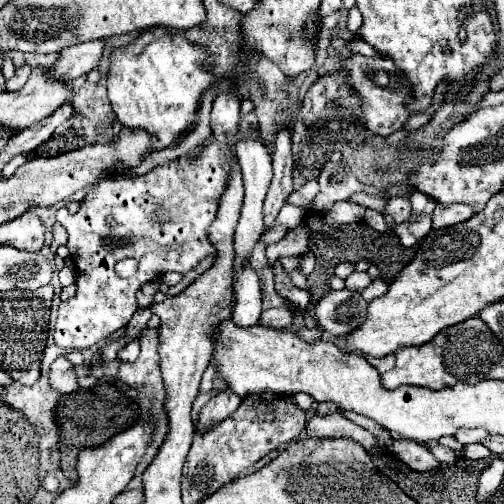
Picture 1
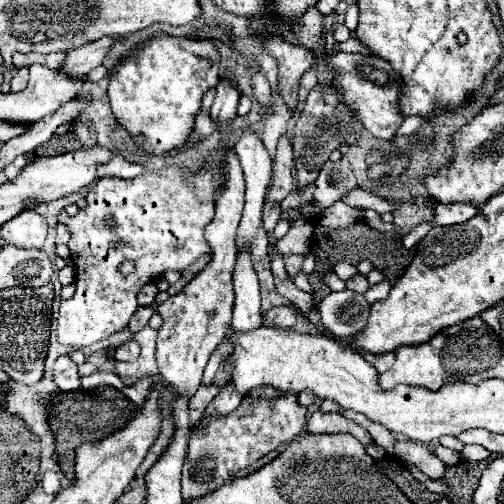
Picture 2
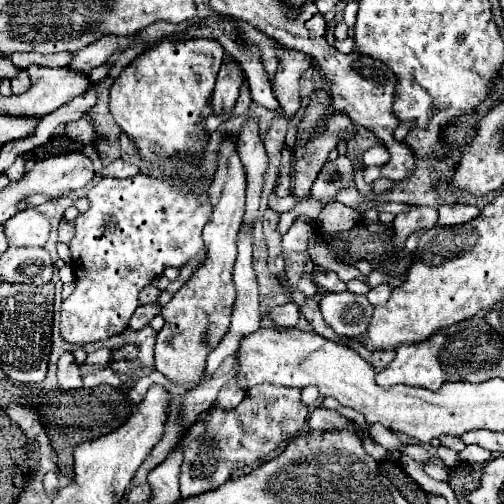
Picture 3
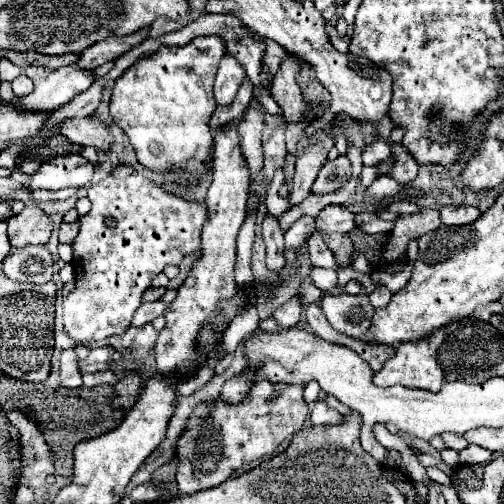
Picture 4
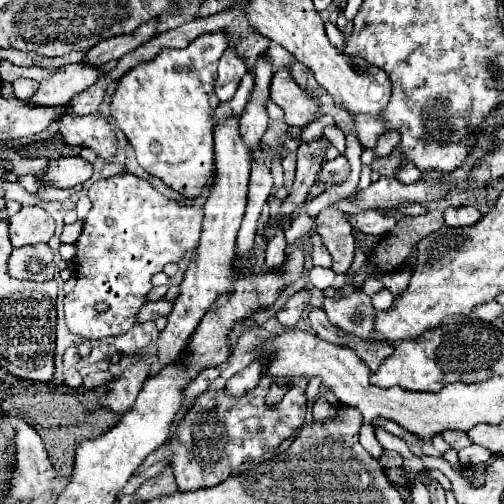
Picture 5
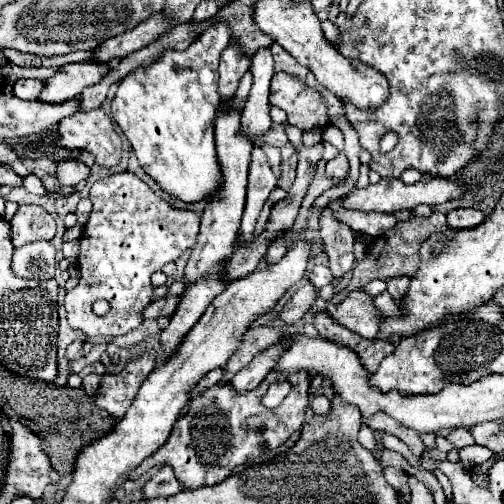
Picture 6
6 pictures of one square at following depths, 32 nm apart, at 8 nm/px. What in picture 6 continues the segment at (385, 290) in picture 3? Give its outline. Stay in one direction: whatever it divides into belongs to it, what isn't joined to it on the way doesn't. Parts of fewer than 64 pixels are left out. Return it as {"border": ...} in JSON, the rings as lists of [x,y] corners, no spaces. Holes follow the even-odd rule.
{"border":[[[382,292],[382,294],[374,296],[374,306],[376,306],[382,314],[390,314],[390,316],[392,316],[392,312],[396,312],[396,302],[392,300],[388,292]]]}

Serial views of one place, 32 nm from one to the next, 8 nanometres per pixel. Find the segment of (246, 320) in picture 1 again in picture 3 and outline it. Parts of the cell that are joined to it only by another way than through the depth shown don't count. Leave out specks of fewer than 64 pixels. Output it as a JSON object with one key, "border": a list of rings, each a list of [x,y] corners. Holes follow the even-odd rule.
{"border":[[[240,232],[240,236],[238,236],[238,260],[234,266],[234,284],[236,284],[236,302],[234,302],[232,324],[220,344],[208,355],[204,371],[206,379],[211,379],[214,376],[217,368],[222,364],[222,360],[237,352],[242,336],[246,336],[248,332],[256,332],[256,328],[260,328],[262,318],[258,312],[258,306],[260,306],[258,282],[256,282],[256,274],[252,268],[252,236],[244,236],[244,232]]]}

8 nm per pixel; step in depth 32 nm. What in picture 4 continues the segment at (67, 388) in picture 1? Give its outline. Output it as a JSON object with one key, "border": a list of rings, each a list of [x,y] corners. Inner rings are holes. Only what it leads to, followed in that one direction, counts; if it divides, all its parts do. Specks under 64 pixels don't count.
{"border":[[[64,350],[60,358],[60,386],[62,388],[80,388],[82,374],[78,370],[78,358],[74,350]]]}

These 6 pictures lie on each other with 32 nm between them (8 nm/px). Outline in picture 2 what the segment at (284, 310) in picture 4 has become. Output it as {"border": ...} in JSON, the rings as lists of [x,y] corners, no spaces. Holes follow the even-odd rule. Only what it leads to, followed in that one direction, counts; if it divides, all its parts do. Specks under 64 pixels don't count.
{"border":[[[278,306],[262,314],[264,326],[274,326],[274,328],[290,328],[296,324],[296,306]]]}

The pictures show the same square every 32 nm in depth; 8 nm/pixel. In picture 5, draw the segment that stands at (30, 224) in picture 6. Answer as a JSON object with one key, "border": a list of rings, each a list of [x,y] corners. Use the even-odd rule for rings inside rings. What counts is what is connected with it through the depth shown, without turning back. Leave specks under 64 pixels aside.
{"border":[[[24,206],[10,218],[10,242],[14,248],[48,242],[54,234],[54,220],[40,206]]]}

